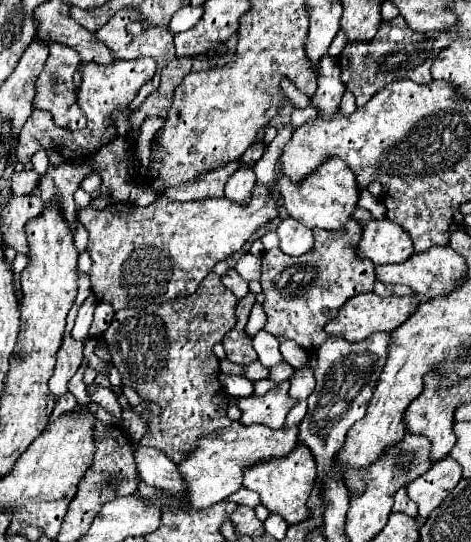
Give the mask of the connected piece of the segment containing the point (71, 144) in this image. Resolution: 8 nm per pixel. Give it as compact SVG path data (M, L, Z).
M141 57L133 61L125 59L115 59L113 65L97 65L97 63L81 63L79 73L83 77L79 93L77 93L77 105L81 111L87 115L87 127L81 131L69 131L65 127L57 127L47 111L35 109L35 113L27 119L19 133L19 143L17 143L17 159L21 163L29 163L33 153L39 149L55 149L63 159L75 159L75 157L87 157L95 147L107 143L113 135L109 125L109 115L117 107L125 107L133 101L137 95L139 87L145 85L153 75L155 75L155 61L151 57Z

